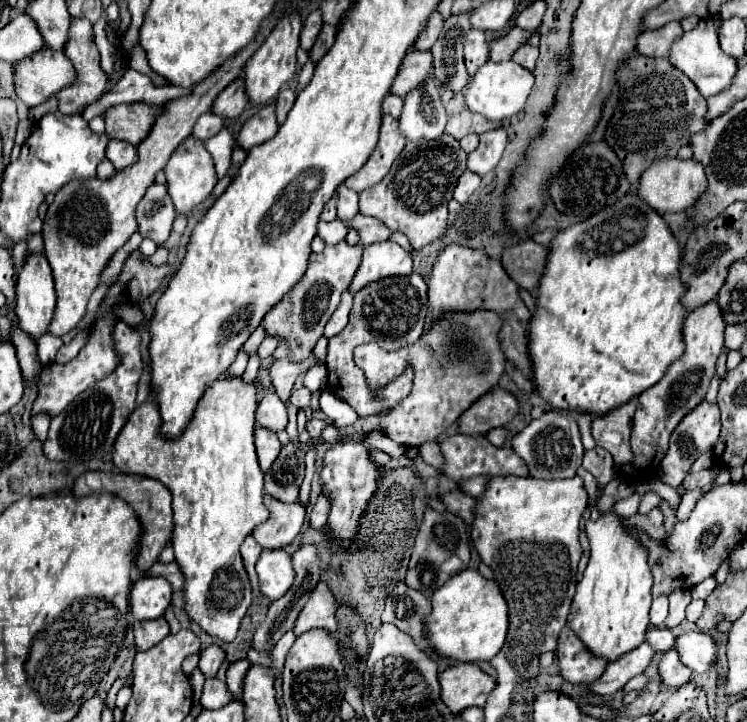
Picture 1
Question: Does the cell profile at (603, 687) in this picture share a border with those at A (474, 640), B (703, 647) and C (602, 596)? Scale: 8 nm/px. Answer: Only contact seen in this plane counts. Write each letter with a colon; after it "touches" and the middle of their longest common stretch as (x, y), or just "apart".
A: apart
B: apart
C: touches (626, 652)

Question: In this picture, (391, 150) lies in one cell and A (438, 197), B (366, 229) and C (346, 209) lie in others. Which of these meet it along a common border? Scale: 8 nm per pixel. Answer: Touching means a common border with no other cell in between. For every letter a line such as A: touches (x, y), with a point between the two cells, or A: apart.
A: touches (388, 172)
B: apart
C: touches (350, 189)

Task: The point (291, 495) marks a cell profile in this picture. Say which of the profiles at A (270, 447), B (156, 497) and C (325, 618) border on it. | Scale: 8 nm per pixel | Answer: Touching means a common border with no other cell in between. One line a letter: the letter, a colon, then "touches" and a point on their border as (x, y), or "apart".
A: touches (275, 459)
B: apart
C: apart

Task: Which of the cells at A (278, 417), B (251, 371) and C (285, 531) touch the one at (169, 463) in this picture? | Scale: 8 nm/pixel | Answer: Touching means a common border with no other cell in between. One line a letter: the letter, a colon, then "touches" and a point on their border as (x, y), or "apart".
A: touches (259, 400)
B: touches (246, 380)
C: touches (268, 514)

